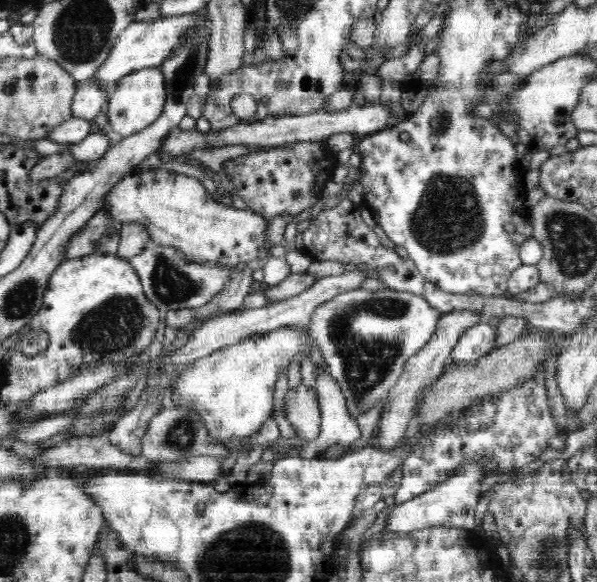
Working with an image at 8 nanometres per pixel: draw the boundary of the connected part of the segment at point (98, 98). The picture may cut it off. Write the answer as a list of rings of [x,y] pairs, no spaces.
[[[96,77],[79,81],[71,106],[72,116],[86,120],[96,118],[106,104],[106,96],[106,91]]]

